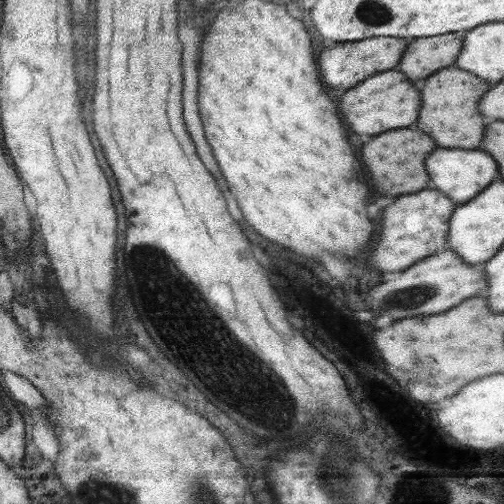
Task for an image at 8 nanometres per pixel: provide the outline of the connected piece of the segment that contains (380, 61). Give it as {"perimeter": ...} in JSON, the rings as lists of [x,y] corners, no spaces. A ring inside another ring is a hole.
{"perimeter":[[[366,38],[364,42],[344,42],[334,48],[326,48],[320,56],[320,74],[328,86],[348,90],[360,84],[364,78],[396,68],[404,56],[406,40],[404,38]]]}

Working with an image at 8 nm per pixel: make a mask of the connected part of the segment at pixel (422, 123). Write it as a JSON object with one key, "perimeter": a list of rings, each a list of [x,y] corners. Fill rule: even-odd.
{"perimeter":[[[452,65],[432,74],[422,88],[422,110],[416,126],[428,132],[442,148],[478,149],[483,142],[484,116],[478,110],[480,98],[492,84]],[[452,134],[452,136],[450,136]]]}

